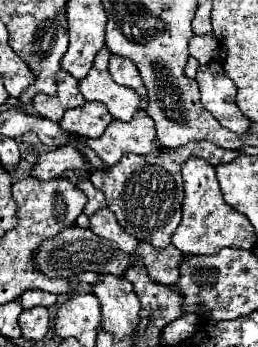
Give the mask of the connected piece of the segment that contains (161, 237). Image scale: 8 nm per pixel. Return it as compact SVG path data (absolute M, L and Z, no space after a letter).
M209 141L201 143L189 143L177 149L159 149L149 155L135 155L125 153L121 161L107 171L91 173L91 183L105 193L107 207L115 213L121 227L135 235L139 241L147 241L157 249L163 249L171 243L171 235L175 233L179 221L181 221L181 205L183 205L183 177L181 177L181 165L189 161L189 157L201 157L209 161L213 167L221 163L231 163L237 159L241 151L221 149Z

